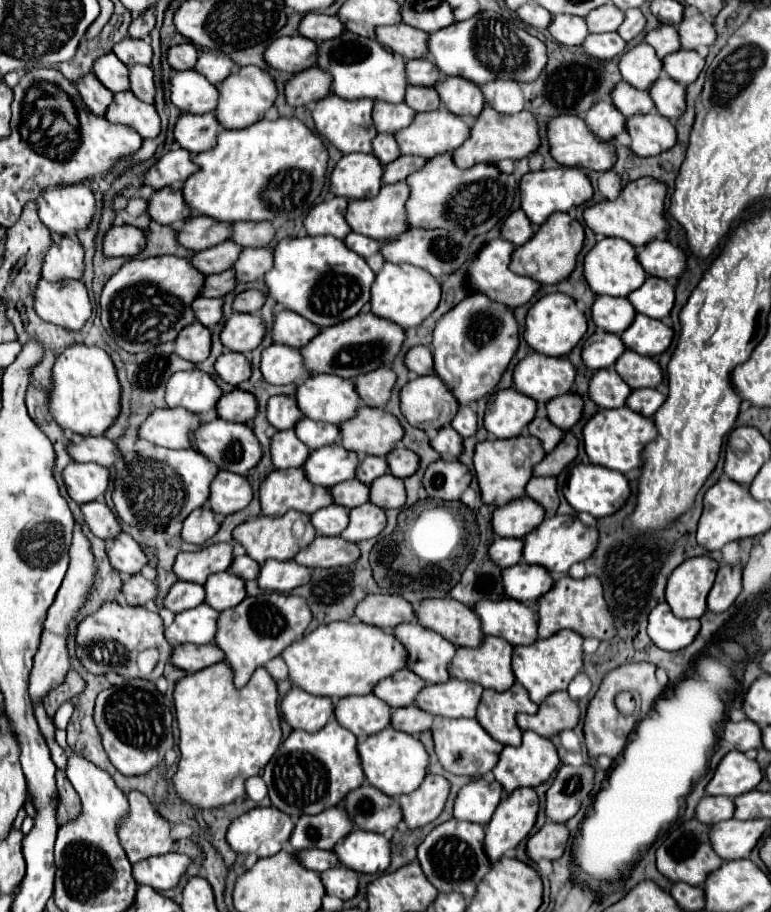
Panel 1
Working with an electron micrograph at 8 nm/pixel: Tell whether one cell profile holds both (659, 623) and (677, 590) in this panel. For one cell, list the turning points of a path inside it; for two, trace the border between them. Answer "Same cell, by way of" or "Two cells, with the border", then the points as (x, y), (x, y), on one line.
Two cells, with the border (665, 602), (668, 602), (668, 605), (670, 606), (672, 613), (674, 613), (676, 617), (679, 617), (680, 619), (700, 620)

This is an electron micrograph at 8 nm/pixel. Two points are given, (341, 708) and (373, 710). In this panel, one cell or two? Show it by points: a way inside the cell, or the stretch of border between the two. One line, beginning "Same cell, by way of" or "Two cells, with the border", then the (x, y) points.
Same cell, by way of (359, 703)

